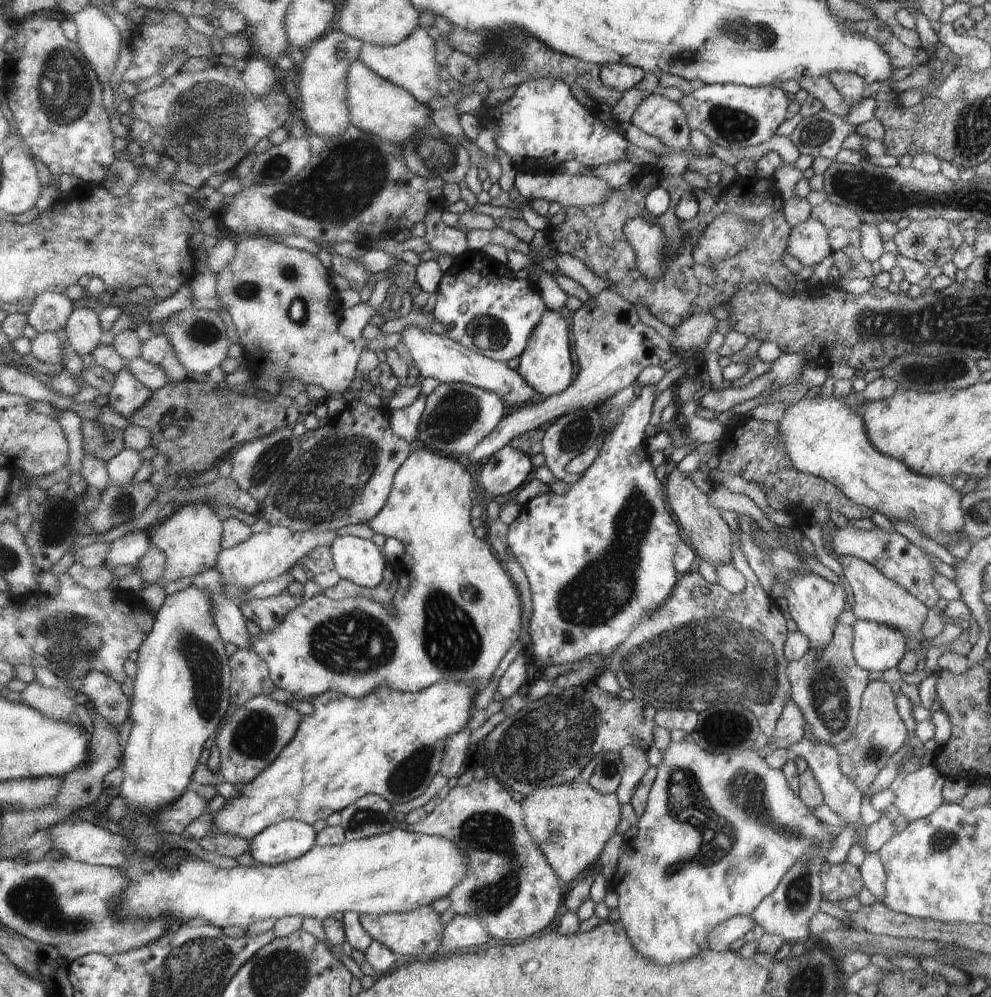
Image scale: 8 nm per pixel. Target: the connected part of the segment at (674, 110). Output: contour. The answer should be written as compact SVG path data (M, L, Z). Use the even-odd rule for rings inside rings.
M648 95L639 102L629 122L667 147L691 150L687 118L681 106L660 95Z

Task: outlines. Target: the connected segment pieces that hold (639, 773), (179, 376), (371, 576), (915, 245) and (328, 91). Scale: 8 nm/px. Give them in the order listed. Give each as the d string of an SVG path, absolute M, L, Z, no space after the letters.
M627 746L619 752L626 764L626 769L623 774L622 784L619 785L614 794L619 797L621 803L628 804L631 801L636 785L650 767L646 760L646 753L646 751L631 746Z
M154 332L154 336L142 342L140 361L159 366L166 373L168 383L177 385L187 380L187 370L178 362L176 353L164 333Z
M353 535L337 536L330 544L334 570L340 578L351 580L361 587L374 588L382 582L382 570L386 566L383 552L374 542Z
M944 219L911 220L906 229L900 229L897 232L893 237L893 241L903 257L922 263L928 268L942 267L946 262L952 261L957 250L966 243L962 233L963 231L958 227L958 223Z
M328 30L305 50L306 58L300 68L300 89L298 100L298 117L307 128L308 133L317 134L324 141L340 137L348 130L350 123L350 106L348 106L349 70L359 58L363 42L348 36L339 30Z

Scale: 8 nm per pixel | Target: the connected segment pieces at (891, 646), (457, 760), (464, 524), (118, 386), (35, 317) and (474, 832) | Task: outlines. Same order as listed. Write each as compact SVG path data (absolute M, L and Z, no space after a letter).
M858 619L853 624L853 653L860 668L886 672L904 661L909 638L903 630Z
M462 729L446 737L439 771L448 779L453 776L458 777L458 772L465 762L470 736L472 736L472 730Z
M423 445L416 447L411 456L403 462L402 468L395 474L394 484L391 493L388 495L387 502L380 509L379 514L368 523L375 533L383 533L387 538L395 538L405 546L405 553L400 562L402 566L395 568L394 572L399 578L399 585L393 596L393 608L387 609L375 600L368 600L366 597L354 597L345 599L331 599L326 595L317 595L308 600L304 600L301 605L293 608L276 629L270 632L260 631L259 634L252 635L251 648L256 654L263 658L269 666L273 681L277 688L287 690L298 695L315 697L329 691L336 691L343 695L361 699L368 697L377 689L396 689L405 693L415 693L427 689L438 681L452 681L461 683L467 687L475 687L478 691L486 688L490 684L496 684L496 669L508 649L523 636L522 633L522 607L521 600L514 580L510 578L510 573L506 570L505 562L500 562L499 555L492 550L491 542L484 534L484 529L476 519L470 524L470 508L477 501L474 498L472 484L475 481L476 472L464 461L464 459L446 454L439 454L436 451L425 448Z
M128 368L122 369L115 377L112 389L107 394L109 404L115 412L127 420L146 404L153 390L136 380Z
M47 291L39 294L25 315L27 324L38 333L56 333L60 328L65 328L66 321L73 311L73 303L74 301L71 301L65 293Z
M489 774L480 781L472 781L466 786L456 785L449 794L435 806L426 818L409 825L408 830L425 835L436 835L452 839L468 857L467 876L458 887L447 896L451 900L450 908L457 914L472 913L488 928L492 942L495 940L528 939L534 933L544 930L562 907L562 890L558 884L558 875L552 870L546 855L527 830L520 802L512 799L494 775Z

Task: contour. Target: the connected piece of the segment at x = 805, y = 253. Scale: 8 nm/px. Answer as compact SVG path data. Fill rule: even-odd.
M808 218L791 228L787 252L802 262L803 266L822 262L832 250L829 243L829 229L819 220Z

